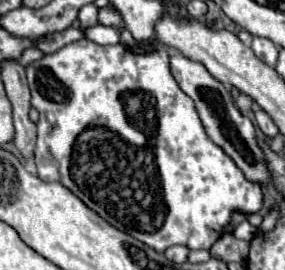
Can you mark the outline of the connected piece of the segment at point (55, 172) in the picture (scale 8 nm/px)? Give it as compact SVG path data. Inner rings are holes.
M80 39L74 43L64 45L62 49L44 55L42 59L30 63L26 67L28 73L28 85L32 91L32 107L38 109L40 119L36 123L38 137L36 137L36 149L34 159L38 167L38 177L44 181L60 181L64 183L74 195L78 195L90 209L94 209L100 217L104 217L108 223L112 223L116 229L126 231L128 235L136 237L138 241L146 243L154 251L166 251L170 245L184 245L188 249L210 249L212 243L224 233L226 225L230 223L230 217L234 211L240 213L258 213L262 209L262 187L258 183L252 183L244 177L244 173L236 167L236 163L206 135L204 125L198 117L198 111L194 107L194 101L180 89L176 79L170 71L170 55L164 47L156 47L148 53L134 53L126 45L98 45L90 39Z

